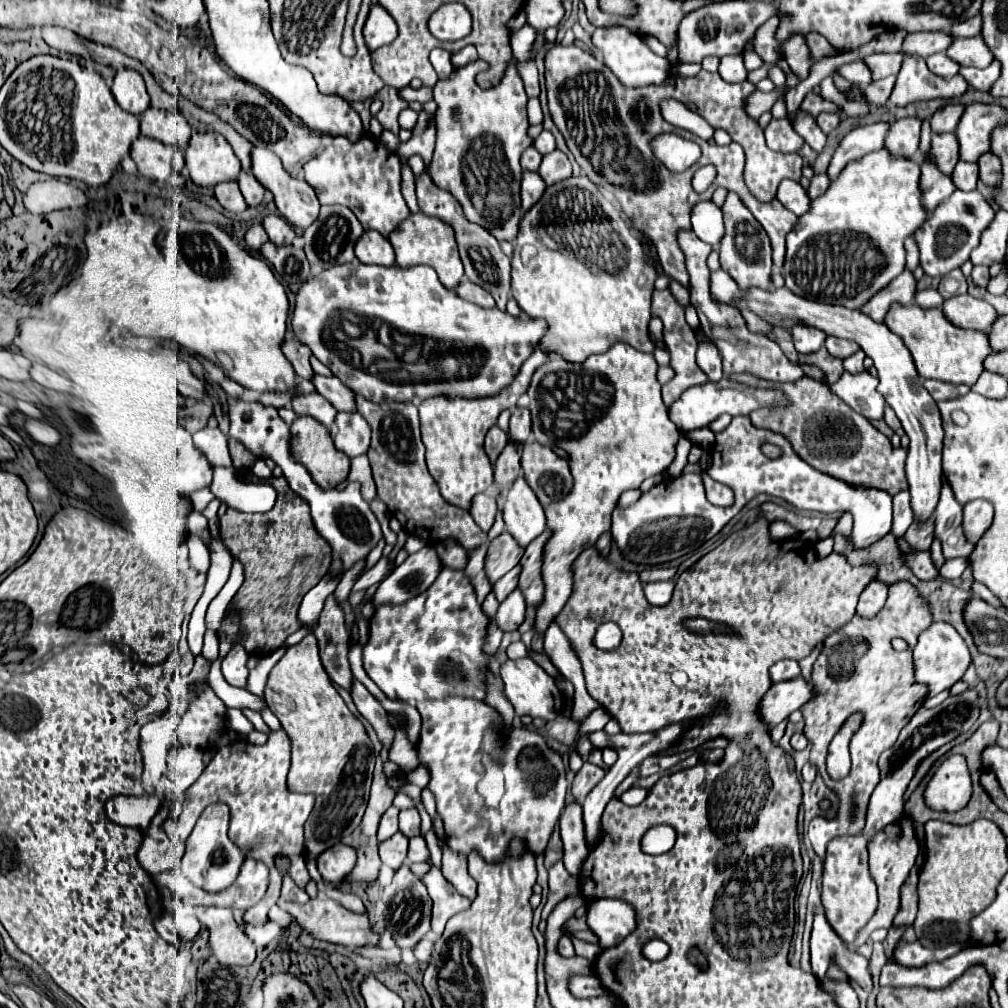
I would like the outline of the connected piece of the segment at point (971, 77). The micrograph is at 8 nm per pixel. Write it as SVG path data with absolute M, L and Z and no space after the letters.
M992 62L988 68L980 70L980 68L960 68L960 76L976 90L980 92L988 92L988 86L992 86L992 82L1000 76L1000 62Z

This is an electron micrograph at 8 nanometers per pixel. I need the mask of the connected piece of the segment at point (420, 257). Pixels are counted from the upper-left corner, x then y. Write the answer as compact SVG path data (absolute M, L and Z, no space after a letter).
M422 212L408 216L394 232L390 232L390 242L396 250L396 264L402 268L410 268L416 264L426 264L432 266L438 276L440 282L446 288L456 288L456 284L460 282L464 270L462 270L462 262L458 256L458 248L456 248L456 240L454 240L454 230L442 222L440 218L434 216L426 216Z

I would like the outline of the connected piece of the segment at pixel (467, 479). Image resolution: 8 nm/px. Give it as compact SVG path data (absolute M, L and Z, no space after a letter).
M540 346L534 354L526 360L520 368L520 374L514 382L504 388L496 398L480 398L480 400L466 400L466 398L426 398L420 404L420 428L422 428L422 442L426 446L426 464L432 478L438 482L442 496L460 508L468 508L474 494L488 490L494 484L493 466L484 452L484 436L492 424L496 424L498 416L506 408L514 408L520 396L528 390L532 370L548 360L548 352Z

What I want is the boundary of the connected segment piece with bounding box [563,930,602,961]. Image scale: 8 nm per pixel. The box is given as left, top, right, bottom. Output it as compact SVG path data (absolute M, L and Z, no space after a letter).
M564 930L563 934L570 937L577 955L587 958L590 961L596 960L602 949L598 944L587 943L574 937L568 930Z

